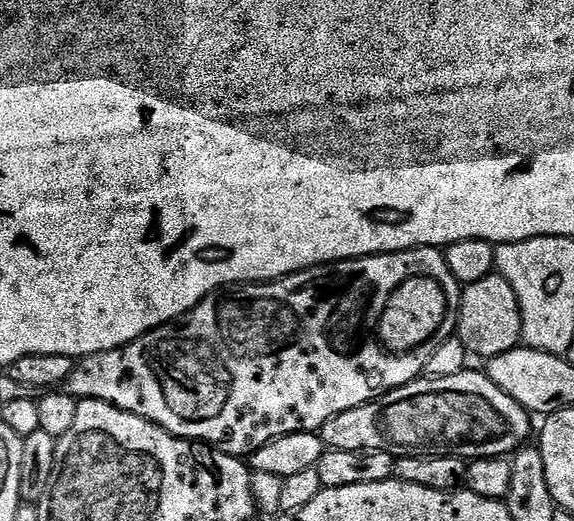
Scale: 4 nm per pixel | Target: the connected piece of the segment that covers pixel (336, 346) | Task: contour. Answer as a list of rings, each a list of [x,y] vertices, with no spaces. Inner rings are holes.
[[[411,247],[408,251],[388,251],[385,255],[362,255],[360,259],[340,259],[334,265],[311,267],[307,271],[298,271],[296,275],[285,275],[281,279],[272,279],[270,283],[244,283],[242,285],[228,285],[211,295],[205,296],[188,315],[175,320],[174,323],[166,323],[158,327],[156,331],[134,339],[132,343],[126,343],[112,351],[102,351],[92,355],[82,356],[76,362],[71,378],[67,380],[65,387],[76,399],[100,399],[109,405],[113,405],[122,411],[133,413],[142,419],[157,424],[171,435],[179,439],[189,439],[197,443],[206,443],[208,447],[214,447],[216,451],[223,451],[227,455],[236,457],[249,457],[261,445],[273,441],[277,437],[285,437],[289,433],[301,433],[302,431],[322,432],[325,421],[337,417],[337,413],[345,413],[349,409],[357,409],[366,403],[372,403],[382,395],[388,395],[390,391],[396,391],[398,387],[404,387],[407,383],[413,383],[427,370],[429,357],[433,357],[435,343],[427,342],[418,350],[406,351],[403,354],[382,353],[375,359],[375,367],[343,367],[343,339],[347,343],[363,343],[367,339],[367,331],[374,332],[379,325],[386,303],[399,286],[411,278],[433,278],[445,291],[447,302],[447,316],[440,325],[438,338],[445,340],[452,338],[457,331],[457,319],[459,314],[459,297],[461,284],[455,280],[453,273],[449,273],[447,256],[437,247]]]

